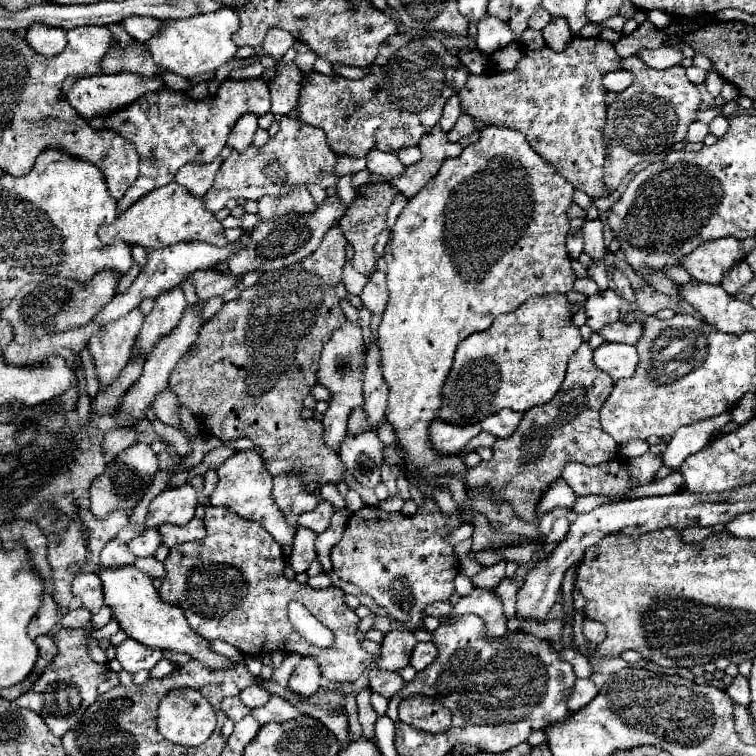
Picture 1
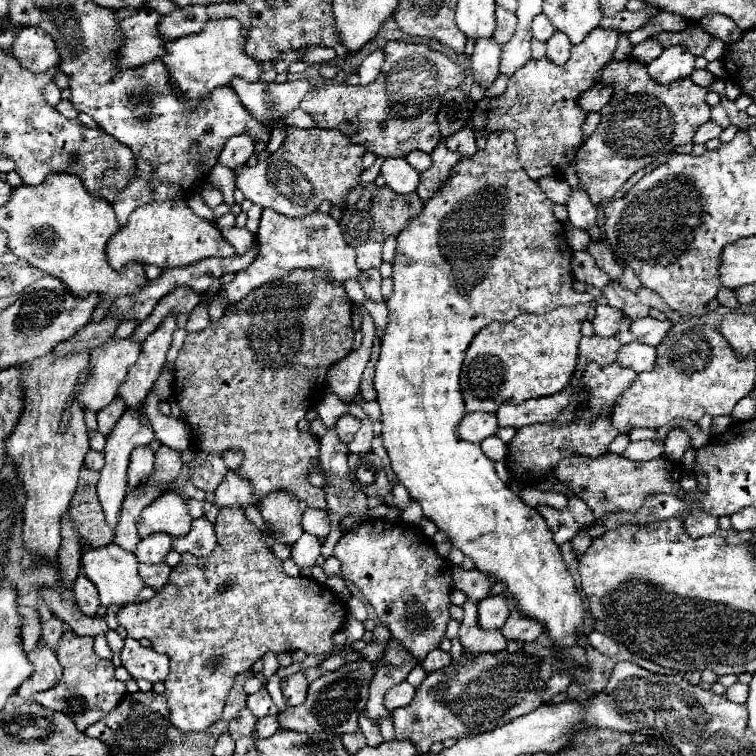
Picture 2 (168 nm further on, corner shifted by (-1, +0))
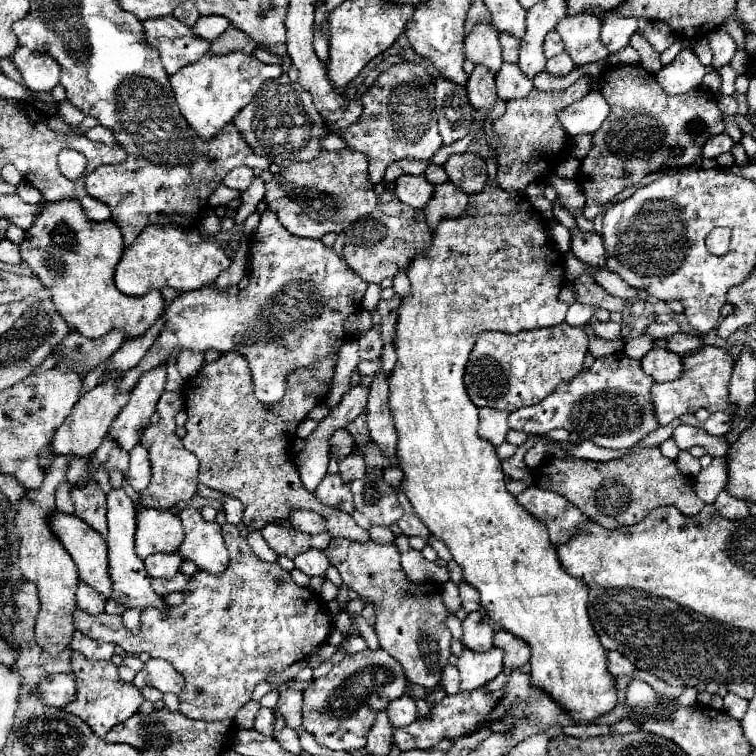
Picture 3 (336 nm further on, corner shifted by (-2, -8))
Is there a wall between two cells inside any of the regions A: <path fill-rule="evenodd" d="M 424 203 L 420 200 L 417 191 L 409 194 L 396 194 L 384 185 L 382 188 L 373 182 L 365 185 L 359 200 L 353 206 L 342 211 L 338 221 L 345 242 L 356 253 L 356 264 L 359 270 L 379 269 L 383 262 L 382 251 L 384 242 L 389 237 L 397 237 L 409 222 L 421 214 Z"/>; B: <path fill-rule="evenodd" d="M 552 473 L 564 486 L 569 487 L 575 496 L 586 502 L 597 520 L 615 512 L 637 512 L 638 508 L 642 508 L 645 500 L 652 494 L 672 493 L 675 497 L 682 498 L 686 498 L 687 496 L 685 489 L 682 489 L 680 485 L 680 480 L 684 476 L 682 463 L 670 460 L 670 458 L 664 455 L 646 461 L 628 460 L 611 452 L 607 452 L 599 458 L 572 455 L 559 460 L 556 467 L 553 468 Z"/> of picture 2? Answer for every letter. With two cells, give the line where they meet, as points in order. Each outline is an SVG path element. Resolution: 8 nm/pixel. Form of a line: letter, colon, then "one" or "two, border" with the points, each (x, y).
A: one
B: one

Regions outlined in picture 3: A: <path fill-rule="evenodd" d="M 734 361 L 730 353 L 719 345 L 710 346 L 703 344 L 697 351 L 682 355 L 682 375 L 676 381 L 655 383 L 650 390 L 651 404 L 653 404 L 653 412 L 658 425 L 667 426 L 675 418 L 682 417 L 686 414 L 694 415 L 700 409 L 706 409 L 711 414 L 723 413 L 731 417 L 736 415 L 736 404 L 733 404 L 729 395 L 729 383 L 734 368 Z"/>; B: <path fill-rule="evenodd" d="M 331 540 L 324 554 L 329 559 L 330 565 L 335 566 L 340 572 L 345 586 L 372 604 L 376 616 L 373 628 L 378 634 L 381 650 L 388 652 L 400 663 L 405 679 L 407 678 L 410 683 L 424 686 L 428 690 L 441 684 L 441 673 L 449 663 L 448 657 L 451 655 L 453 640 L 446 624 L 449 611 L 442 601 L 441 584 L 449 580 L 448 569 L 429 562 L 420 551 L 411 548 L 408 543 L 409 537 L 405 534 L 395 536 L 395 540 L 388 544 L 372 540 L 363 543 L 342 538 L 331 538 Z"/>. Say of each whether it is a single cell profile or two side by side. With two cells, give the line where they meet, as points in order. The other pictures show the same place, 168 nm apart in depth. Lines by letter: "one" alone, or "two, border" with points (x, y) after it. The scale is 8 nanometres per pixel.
A: one
B: two, border (394, 541), (393, 543), (399, 551), (400, 565), (412, 580), (435, 580), (441, 583)

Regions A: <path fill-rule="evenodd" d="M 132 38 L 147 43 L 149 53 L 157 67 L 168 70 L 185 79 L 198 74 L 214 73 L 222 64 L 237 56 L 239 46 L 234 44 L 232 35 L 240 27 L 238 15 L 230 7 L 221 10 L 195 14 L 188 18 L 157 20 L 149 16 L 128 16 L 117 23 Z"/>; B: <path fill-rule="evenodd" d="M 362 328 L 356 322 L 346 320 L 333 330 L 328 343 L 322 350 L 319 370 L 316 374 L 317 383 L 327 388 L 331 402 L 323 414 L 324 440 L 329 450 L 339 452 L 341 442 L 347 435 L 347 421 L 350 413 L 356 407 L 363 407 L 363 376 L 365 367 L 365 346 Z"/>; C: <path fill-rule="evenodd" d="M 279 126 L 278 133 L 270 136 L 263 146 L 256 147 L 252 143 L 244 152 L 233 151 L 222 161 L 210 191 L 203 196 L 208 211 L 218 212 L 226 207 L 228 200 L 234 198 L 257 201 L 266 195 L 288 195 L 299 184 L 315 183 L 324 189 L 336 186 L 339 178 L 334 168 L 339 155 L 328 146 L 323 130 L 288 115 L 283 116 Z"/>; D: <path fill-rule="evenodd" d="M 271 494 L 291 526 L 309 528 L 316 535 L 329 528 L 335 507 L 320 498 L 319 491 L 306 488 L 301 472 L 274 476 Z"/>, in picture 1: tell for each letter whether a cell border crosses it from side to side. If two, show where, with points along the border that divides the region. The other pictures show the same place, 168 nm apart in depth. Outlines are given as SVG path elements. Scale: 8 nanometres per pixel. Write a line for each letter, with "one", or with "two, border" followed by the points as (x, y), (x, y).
A: two, border (161, 21), (158, 30), (147, 43)
B: one
C: one
D: two, border (322, 498), (312, 509), (303, 511), (297, 516), (297, 526)

